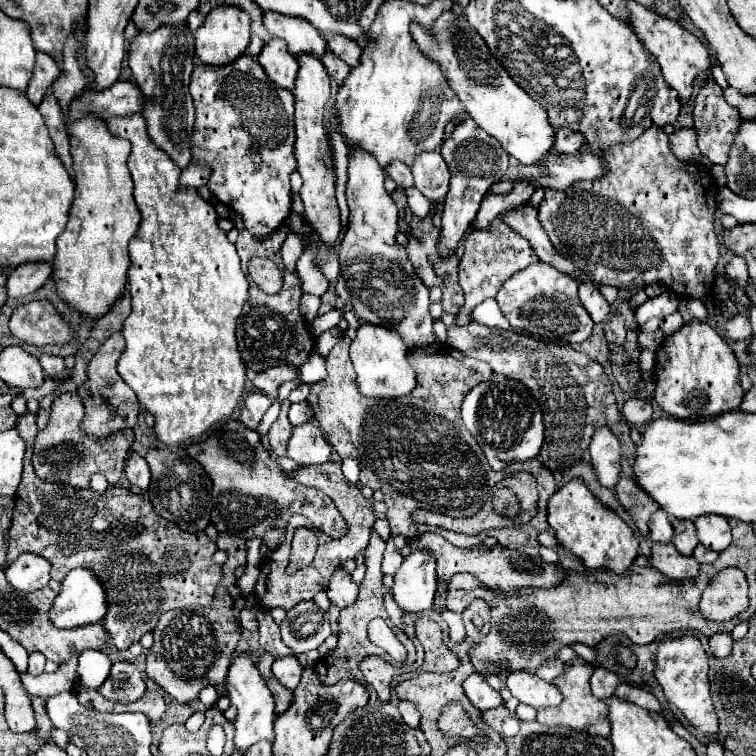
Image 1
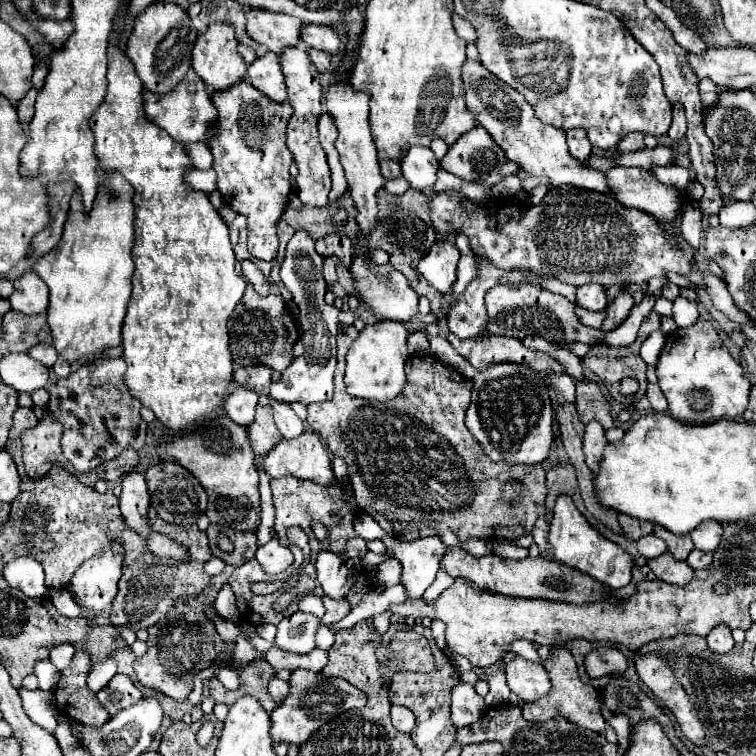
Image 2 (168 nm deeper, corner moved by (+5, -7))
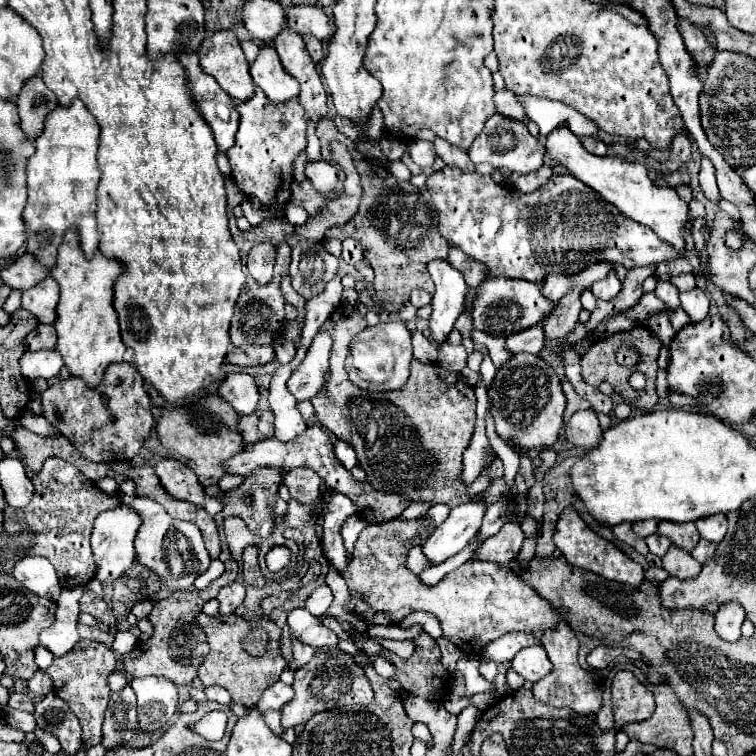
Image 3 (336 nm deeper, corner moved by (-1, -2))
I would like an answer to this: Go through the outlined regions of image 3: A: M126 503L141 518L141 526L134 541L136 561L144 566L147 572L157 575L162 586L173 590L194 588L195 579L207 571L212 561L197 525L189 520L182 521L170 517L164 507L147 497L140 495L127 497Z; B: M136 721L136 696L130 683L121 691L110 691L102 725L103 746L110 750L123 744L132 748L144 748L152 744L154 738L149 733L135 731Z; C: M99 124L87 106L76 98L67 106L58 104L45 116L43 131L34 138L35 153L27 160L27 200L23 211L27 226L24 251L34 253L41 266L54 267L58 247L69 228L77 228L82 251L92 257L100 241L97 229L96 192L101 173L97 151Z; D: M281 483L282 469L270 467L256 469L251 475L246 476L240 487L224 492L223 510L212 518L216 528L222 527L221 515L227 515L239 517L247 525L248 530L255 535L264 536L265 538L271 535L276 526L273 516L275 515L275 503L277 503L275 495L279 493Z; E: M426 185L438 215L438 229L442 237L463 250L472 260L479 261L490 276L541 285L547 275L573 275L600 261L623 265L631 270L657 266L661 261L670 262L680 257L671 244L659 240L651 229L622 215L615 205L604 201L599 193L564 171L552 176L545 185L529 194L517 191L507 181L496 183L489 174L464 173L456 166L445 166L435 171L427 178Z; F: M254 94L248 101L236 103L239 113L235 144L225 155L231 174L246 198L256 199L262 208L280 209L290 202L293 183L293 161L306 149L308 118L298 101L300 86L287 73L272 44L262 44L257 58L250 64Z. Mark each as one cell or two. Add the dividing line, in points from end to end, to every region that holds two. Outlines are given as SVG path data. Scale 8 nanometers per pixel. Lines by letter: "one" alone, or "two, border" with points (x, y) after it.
A: one
B: one
C: one
D: one
E: one
F: two, border (254, 86), (257, 85), (264, 92), (265, 96), (275, 104), (291, 98), (297, 98)

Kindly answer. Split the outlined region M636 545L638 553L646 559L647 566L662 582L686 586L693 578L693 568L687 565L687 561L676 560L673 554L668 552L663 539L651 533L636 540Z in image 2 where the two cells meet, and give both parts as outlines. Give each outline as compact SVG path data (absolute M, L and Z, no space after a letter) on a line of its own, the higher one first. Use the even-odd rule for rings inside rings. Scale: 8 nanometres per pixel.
M652 533L636 540L636 545L638 553L646 561L652 561L652 558L661 557L661 554L668 552L665 541Z
M669 552L661 554L661 557L652 558L652 561L646 561L646 563L657 579L666 584L686 586L694 576L693 568L687 565L687 561L676 560Z

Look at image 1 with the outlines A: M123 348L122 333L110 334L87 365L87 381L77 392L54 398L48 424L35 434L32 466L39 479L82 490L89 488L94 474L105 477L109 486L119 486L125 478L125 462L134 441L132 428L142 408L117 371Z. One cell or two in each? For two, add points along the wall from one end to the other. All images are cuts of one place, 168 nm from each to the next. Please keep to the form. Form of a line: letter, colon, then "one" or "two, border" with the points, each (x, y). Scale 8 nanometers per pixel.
A: two, border (77, 392), (84, 407), (80, 427), (87, 434), (106, 435), (124, 427), (131, 429)

